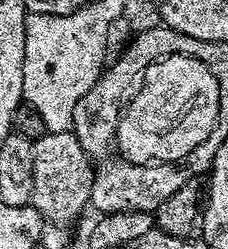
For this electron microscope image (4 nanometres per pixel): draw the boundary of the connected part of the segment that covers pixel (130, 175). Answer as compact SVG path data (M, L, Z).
M156 25L147 27L123 52L115 64L108 66L99 80L91 86L89 93L77 101L77 109L73 109L73 125L71 131L81 141L81 149L90 155L92 160L98 161L95 167L95 180L91 190L90 206L96 207L103 215L113 213L129 213L130 211L155 212L160 205L181 185L190 181L190 177L183 180L182 165L137 165L122 158L103 159L107 155L107 142L110 144L115 138L115 131L119 128L119 116L125 103L125 96L132 90L133 84L142 76L150 63L164 59L170 55L183 55L183 39L185 33L177 33L171 27Z

